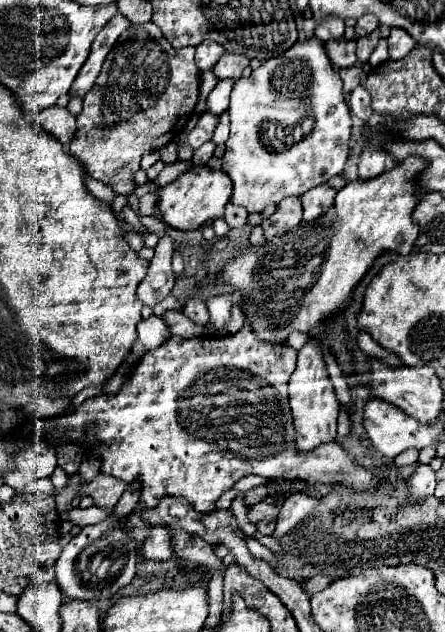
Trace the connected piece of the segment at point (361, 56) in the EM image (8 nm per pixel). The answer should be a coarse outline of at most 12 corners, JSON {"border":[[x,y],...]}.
{"border":[[380,30],[358,38],[358,62],[370,58],[382,38]]}

